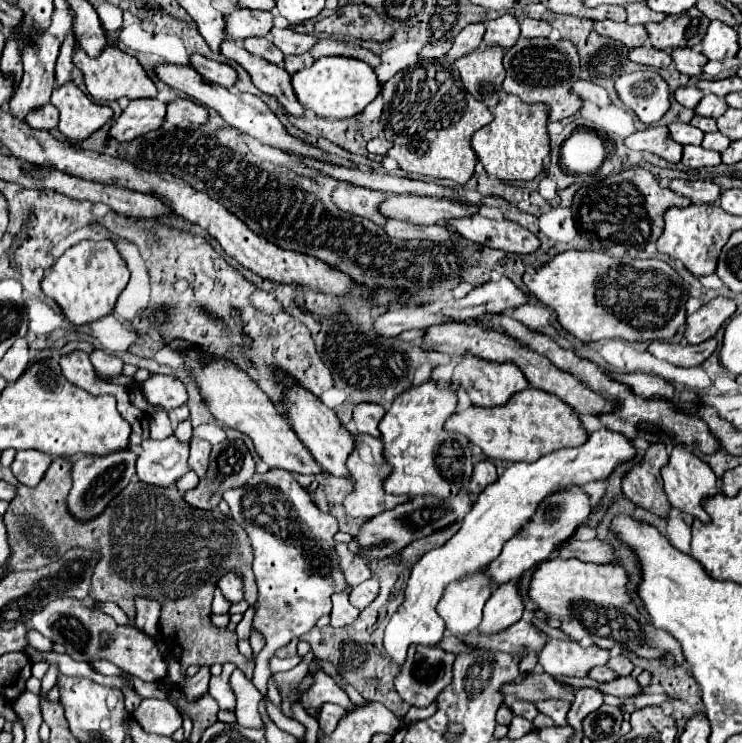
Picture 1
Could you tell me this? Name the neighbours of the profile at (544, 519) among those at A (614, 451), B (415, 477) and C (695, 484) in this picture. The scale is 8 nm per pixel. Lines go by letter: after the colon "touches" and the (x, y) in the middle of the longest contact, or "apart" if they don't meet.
A: touches (531, 515)
B: apart
C: apart

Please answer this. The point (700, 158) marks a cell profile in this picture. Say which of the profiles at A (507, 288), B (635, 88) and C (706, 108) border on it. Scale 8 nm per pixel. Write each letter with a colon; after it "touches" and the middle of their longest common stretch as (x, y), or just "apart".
A: apart
B: apart
C: apart

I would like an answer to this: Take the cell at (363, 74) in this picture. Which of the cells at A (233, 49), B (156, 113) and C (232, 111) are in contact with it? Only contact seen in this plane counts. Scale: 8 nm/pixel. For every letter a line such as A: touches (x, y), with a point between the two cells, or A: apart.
A: touches (294, 92)
B: apart
C: apart

